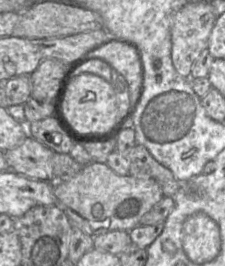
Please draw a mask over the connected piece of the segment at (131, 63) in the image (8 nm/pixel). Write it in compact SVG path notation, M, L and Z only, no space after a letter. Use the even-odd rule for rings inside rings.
M110 37L89 54L105 59L123 75L128 83L130 101L134 101L143 84L143 66L138 49L127 41Z

